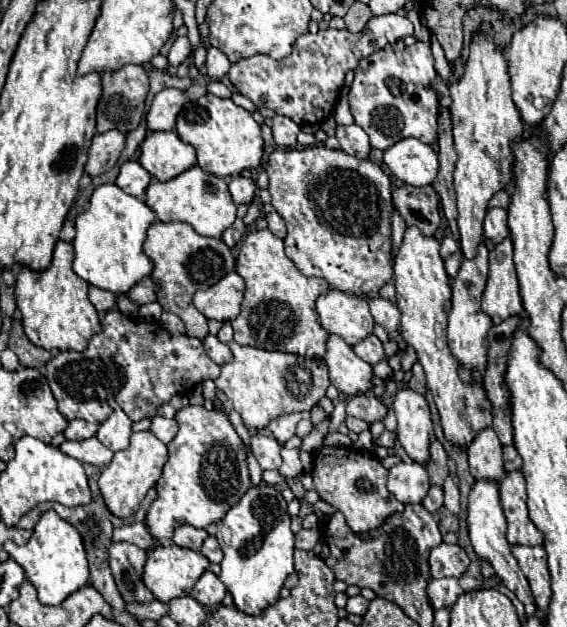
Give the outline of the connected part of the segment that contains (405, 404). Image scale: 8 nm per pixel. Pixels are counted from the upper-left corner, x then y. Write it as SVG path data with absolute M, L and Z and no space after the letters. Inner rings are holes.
M402 389L396 393L394 411L398 419L396 433L400 445L404 447L404 451L412 461L426 465L430 459L428 447L432 433L430 409L426 399L412 389Z

